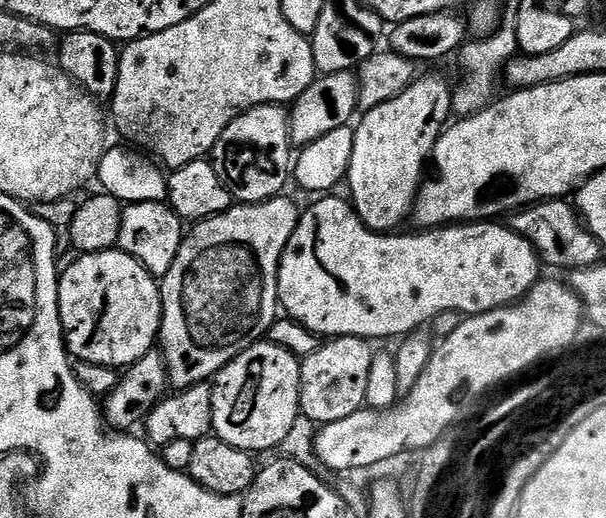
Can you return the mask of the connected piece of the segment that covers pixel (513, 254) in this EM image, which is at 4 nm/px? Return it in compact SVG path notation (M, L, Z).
M318 197L310 208L303 210L298 216L298 224L294 226L294 231L290 239L286 242L286 247L282 250L282 255L278 258L276 270L278 270L278 299L282 302L282 307L287 316L294 322L307 327L319 337L341 337L343 335L353 335L355 339L390 339L393 335L406 337L417 332L418 327L425 325L429 319L434 319L437 315L454 315L458 317L469 317L471 315L483 315L489 311L494 311L497 307L508 307L512 303L524 298L527 293L534 288L534 284L540 278L540 260L534 252L534 246L524 237L520 237L509 226L501 227L498 221L475 221L461 225L447 225L433 229L415 230L415 235L398 235L402 233L379 233L371 231L360 221L358 214L354 212L353 206L345 198L330 199L334 197Z

